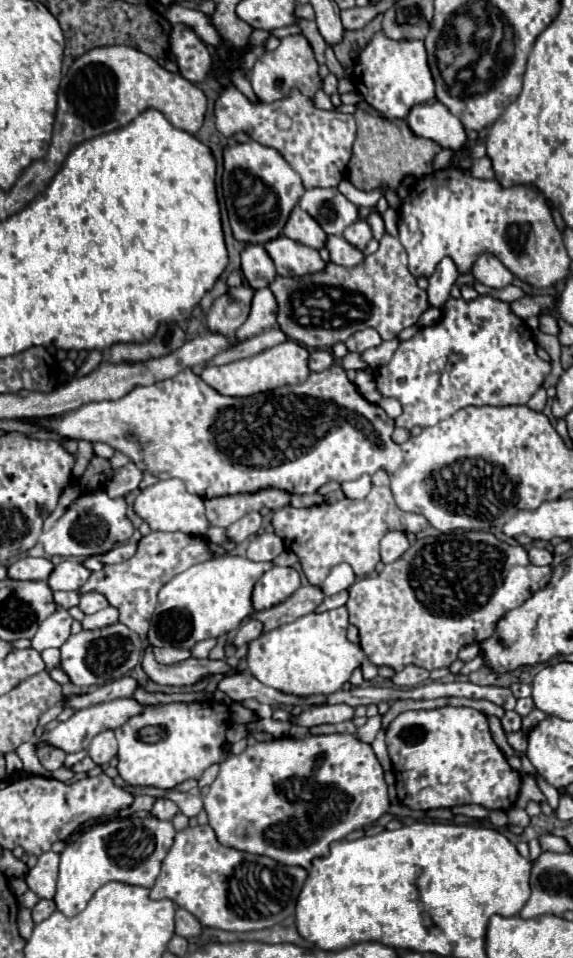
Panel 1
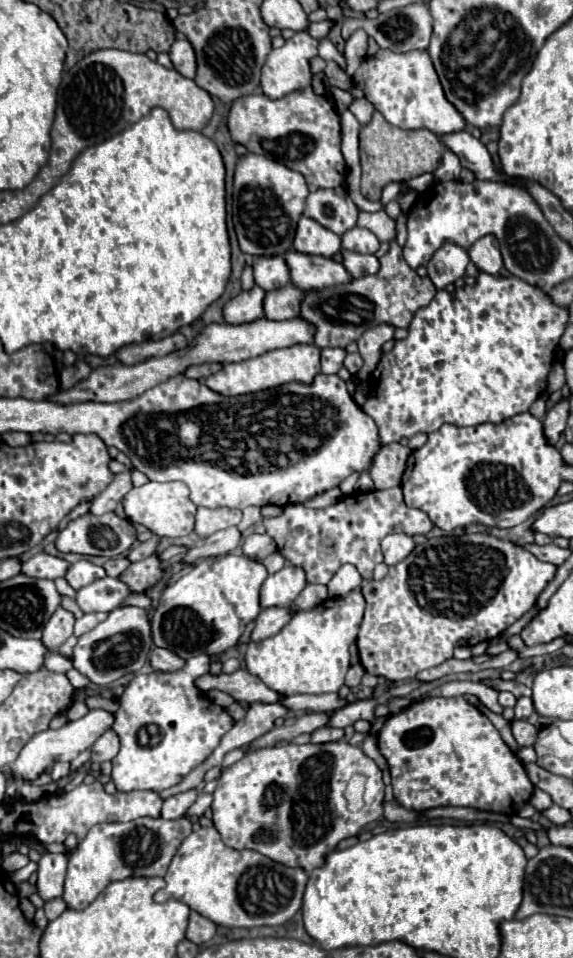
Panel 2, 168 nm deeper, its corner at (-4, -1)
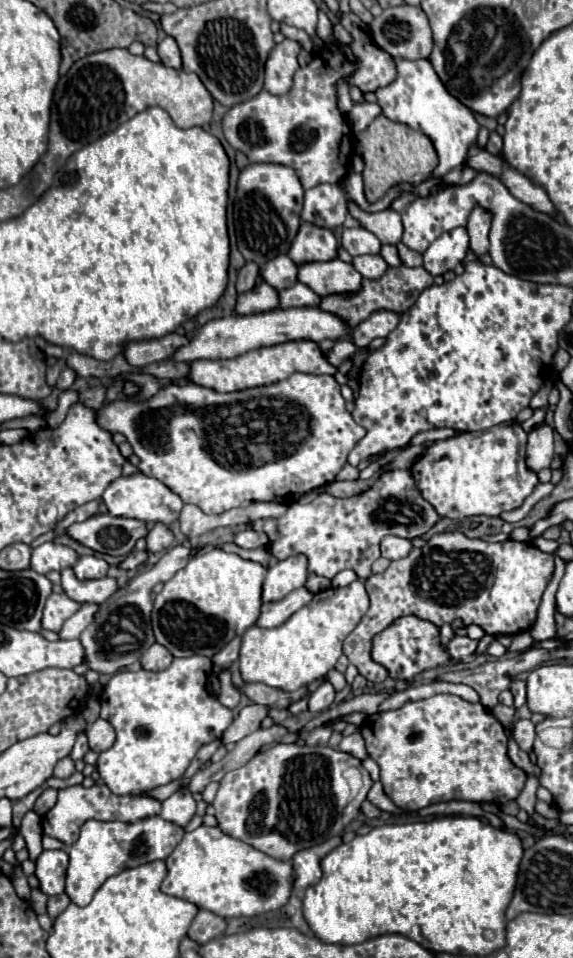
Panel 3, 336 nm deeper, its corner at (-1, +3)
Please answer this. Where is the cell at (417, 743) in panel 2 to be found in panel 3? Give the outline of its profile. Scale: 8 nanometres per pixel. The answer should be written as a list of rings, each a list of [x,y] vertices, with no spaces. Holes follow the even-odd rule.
[[[434,695],[430,699],[408,701],[394,711],[368,715],[362,723],[362,735],[370,757],[380,765],[380,781],[386,795],[404,809],[422,809],[442,801],[506,803],[520,795],[528,779],[528,775],[510,761],[508,737],[490,709],[480,703],[468,703],[456,695]]]

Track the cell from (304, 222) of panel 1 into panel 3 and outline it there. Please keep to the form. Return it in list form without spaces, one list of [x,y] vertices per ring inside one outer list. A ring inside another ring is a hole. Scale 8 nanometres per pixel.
[[[302,221],[288,255],[296,265],[310,261],[330,261],[336,257],[336,247],[338,243],[330,229],[306,225],[306,221]]]

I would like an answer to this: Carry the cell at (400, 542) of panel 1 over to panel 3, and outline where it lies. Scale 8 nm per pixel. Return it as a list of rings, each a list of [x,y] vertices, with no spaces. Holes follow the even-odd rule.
[[[386,535],[380,543],[382,547],[382,557],[394,561],[394,559],[402,559],[410,553],[412,543],[410,539],[402,539],[402,537],[394,537],[394,535]]]

